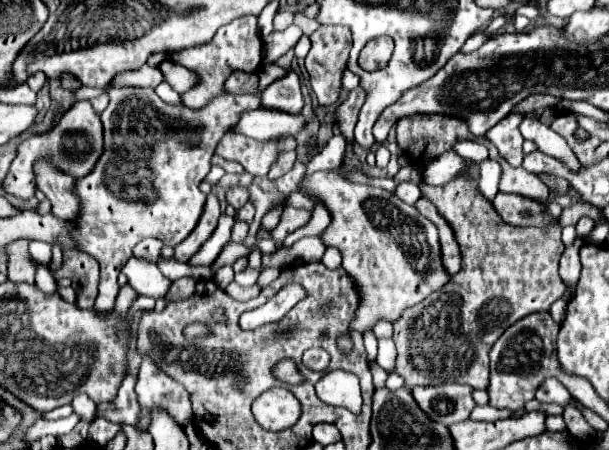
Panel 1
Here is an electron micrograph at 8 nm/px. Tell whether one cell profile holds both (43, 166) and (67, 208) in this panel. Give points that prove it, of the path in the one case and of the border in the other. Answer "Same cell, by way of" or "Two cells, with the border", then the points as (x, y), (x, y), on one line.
Same cell, by way of (54, 188)

